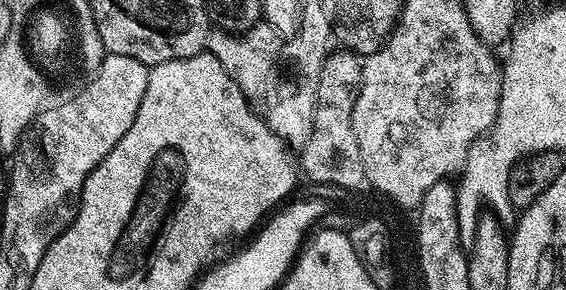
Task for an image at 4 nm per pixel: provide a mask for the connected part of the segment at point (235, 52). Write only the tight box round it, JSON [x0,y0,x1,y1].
[208,21,284,108]

